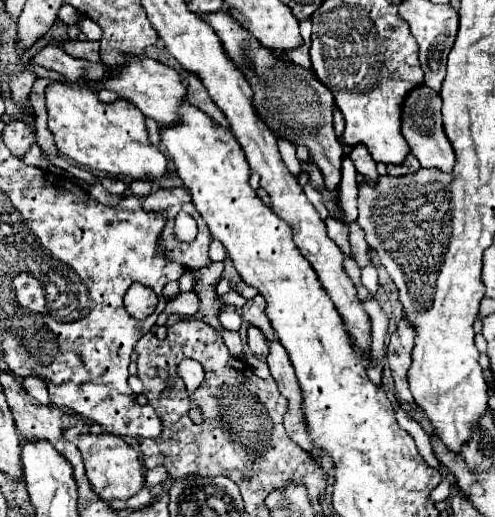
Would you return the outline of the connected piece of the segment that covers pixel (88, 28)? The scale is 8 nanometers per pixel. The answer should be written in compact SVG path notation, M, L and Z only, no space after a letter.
M81 16L79 22L77 22L77 26L79 26L79 30L87 36L87 40L99 40L99 38L101 38L101 30L99 30L99 26L95 26L95 22L91 22L89 18Z

